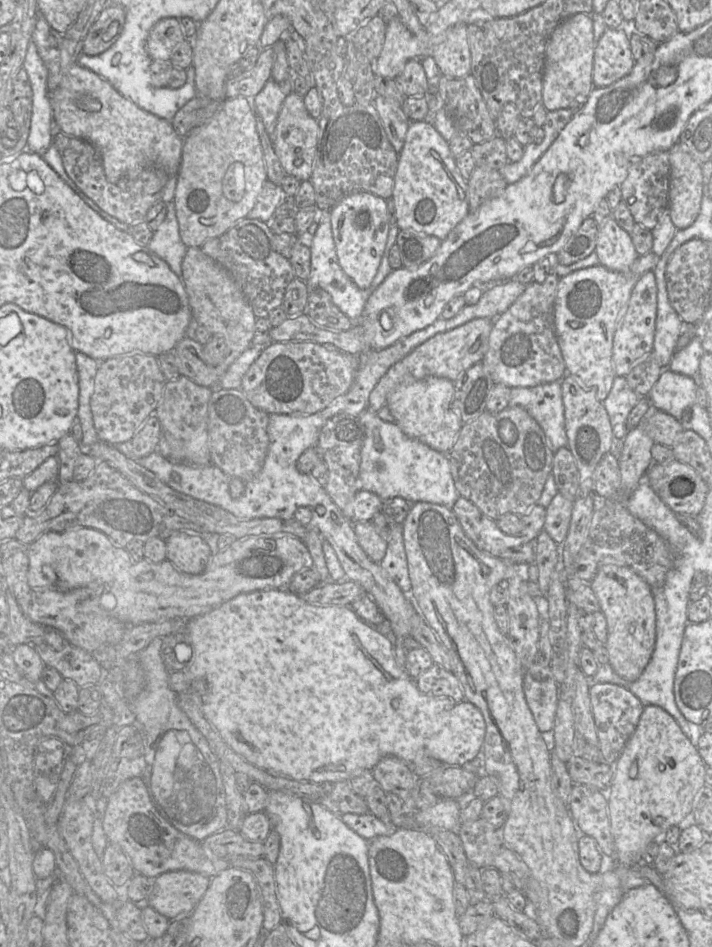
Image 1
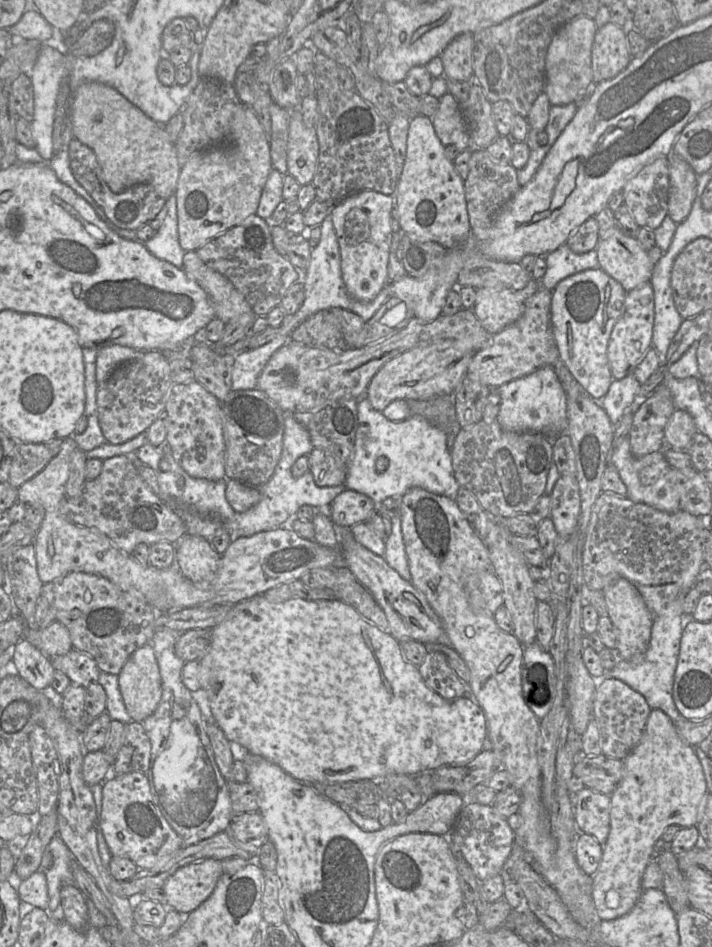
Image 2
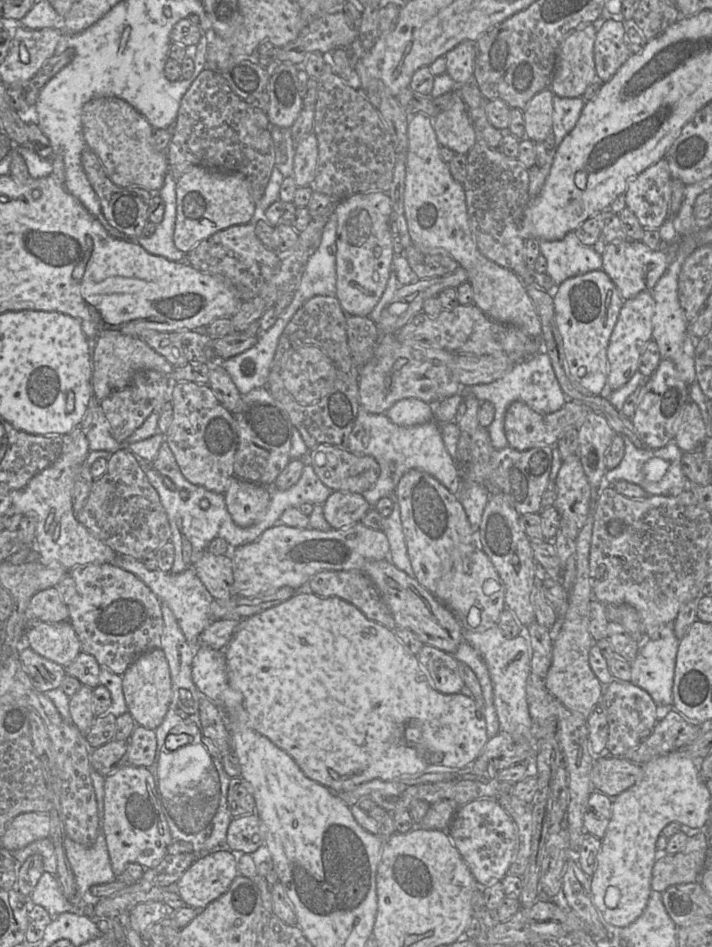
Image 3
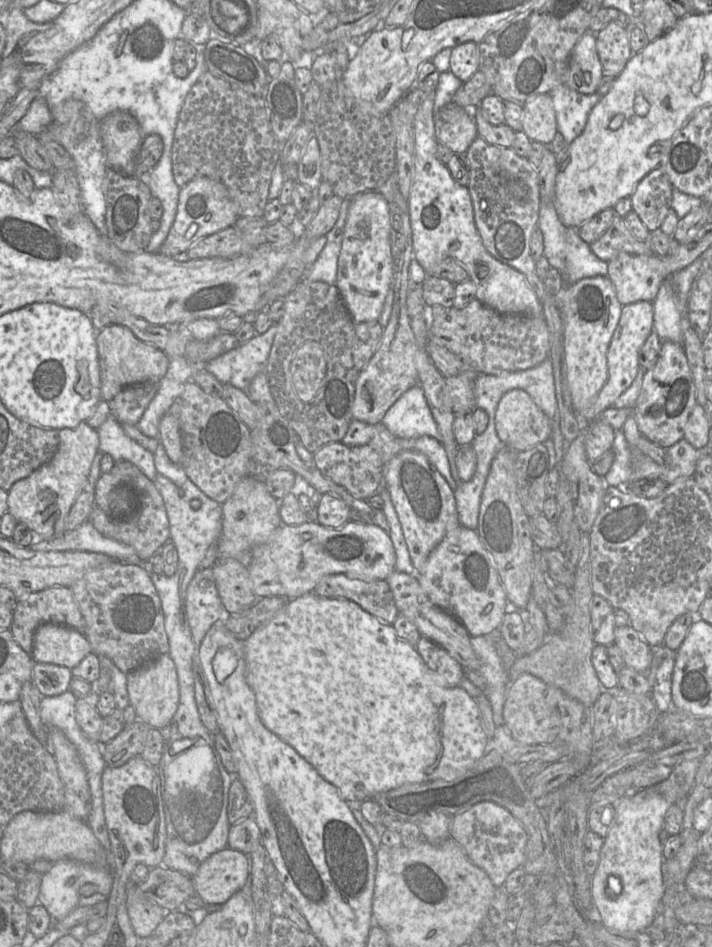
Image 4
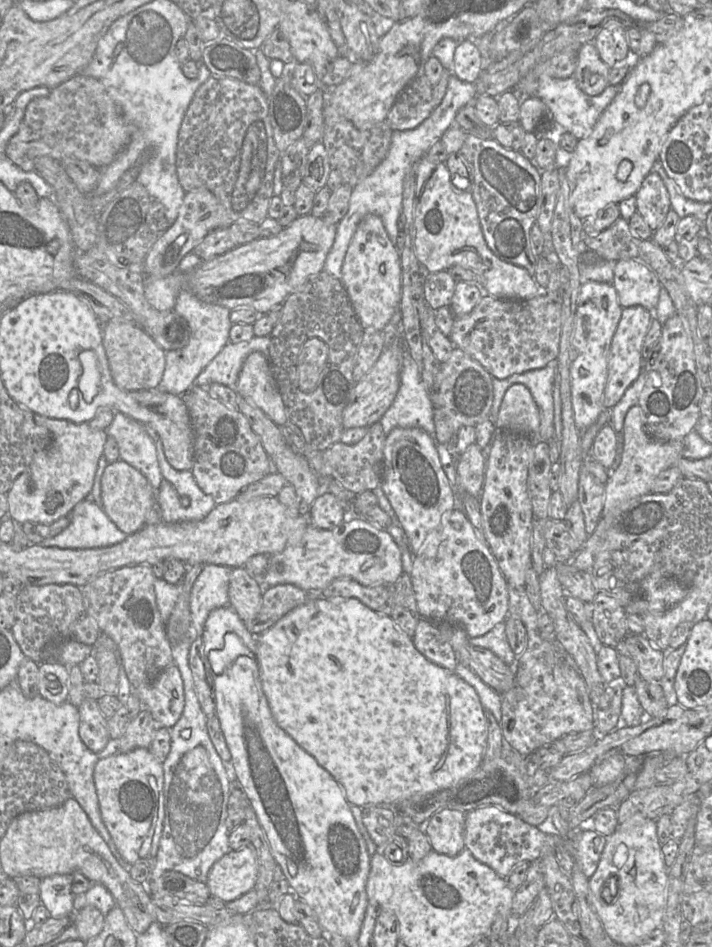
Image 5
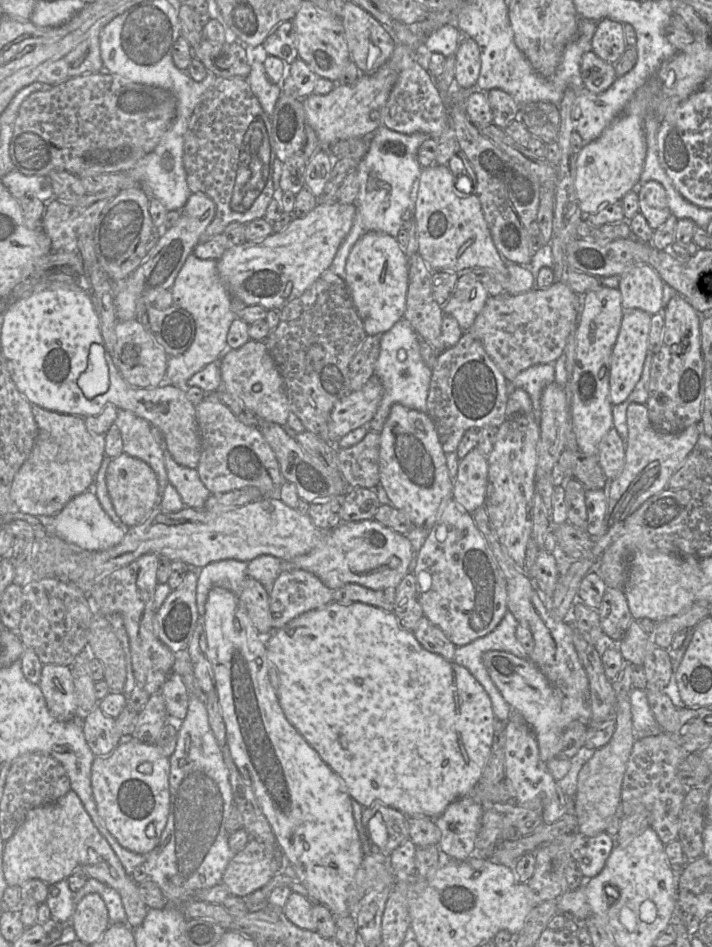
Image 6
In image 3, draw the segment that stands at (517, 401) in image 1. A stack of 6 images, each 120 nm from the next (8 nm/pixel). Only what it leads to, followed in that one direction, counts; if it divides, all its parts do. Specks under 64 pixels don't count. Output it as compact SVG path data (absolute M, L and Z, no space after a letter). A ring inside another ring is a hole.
M539 351L527 360L518 362L500 379L488 384L462 387L459 394L462 396L471 394L480 402L489 401L493 404L495 414L487 430L495 449L503 449L508 446L504 430L504 420L506 411L511 403L521 401L537 413L551 414L562 408L567 401L555 376L550 357L545 351Z

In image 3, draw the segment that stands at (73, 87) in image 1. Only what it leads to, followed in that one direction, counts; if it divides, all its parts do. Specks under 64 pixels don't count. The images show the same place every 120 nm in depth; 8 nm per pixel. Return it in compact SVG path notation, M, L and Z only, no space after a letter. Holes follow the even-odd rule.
M100 96L83 105L81 121L86 147L96 153L113 183L158 193L169 170L168 158L166 152L157 151L153 147L154 128L142 114L121 98Z

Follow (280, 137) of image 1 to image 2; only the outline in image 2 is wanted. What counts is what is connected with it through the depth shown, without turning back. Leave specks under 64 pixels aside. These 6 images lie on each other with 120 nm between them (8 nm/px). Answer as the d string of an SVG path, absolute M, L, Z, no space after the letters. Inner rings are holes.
M299 108L292 110L287 147L288 174L295 177L300 185L312 184L318 163L318 156L319 142L316 128L305 126Z

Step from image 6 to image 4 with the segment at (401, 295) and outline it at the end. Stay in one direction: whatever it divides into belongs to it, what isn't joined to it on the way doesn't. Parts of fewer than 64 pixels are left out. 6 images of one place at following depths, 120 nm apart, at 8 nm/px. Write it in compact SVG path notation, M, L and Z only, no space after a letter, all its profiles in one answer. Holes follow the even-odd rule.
M377 190L355 195L348 208L338 259L336 286L355 323L378 321L387 293L393 288L390 207Z

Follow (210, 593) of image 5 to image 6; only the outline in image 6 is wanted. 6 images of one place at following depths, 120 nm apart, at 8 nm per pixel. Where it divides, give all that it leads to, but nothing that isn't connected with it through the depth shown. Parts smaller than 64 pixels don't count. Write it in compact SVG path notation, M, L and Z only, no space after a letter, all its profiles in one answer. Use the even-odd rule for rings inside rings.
M226 559L217 562L212 562L205 567L198 570L198 582L196 589L196 605L198 609L199 616L204 616L205 614L205 605L207 601L208 594L213 587L222 587L232 593L239 596L242 583L247 578L247 562L235 560L235 559Z

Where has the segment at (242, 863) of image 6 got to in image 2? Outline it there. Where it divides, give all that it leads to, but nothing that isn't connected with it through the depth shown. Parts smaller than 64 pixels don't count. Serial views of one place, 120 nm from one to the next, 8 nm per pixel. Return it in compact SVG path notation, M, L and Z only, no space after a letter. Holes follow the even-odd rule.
M213 858L180 867L162 887L166 904L180 913L190 914L212 894L223 873L221 860Z

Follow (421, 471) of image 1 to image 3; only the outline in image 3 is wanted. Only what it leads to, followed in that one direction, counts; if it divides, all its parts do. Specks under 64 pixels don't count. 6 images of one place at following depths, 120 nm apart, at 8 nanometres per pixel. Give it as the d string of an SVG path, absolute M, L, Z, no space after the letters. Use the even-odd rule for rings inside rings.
M458 393L440 401L433 405L431 421L414 426L399 426L385 414L371 414L359 406L355 425L349 435L347 449L355 455L373 457L380 466L380 475L376 483L362 493L371 507L375 507L381 498L389 497L395 492L401 477L412 469L430 474L457 496L461 483L459 465L445 448L440 427L444 423L454 421L462 399L463 396Z

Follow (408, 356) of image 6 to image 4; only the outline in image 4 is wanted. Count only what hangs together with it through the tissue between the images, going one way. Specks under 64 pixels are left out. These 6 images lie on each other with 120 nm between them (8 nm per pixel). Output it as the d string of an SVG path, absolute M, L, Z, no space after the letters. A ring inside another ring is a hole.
M420 384L407 390L389 408L382 423L396 437L414 439L429 436L442 443L442 435Z

